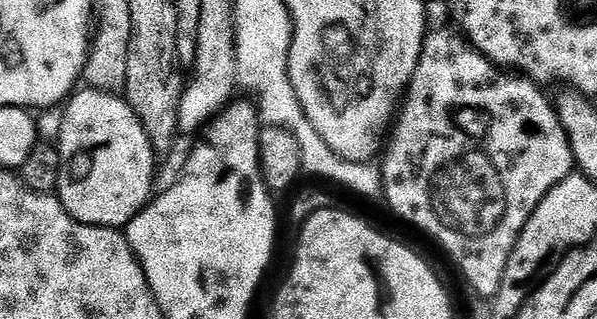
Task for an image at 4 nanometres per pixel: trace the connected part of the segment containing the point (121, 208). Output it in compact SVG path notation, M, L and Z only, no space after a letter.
M90 87L81 89L66 102L68 105L67 107L65 105L62 110L63 122L60 125L60 135L57 140L59 151L57 196L67 214L73 219L86 225L100 225L106 229L122 230L142 211L144 205L152 200L151 184L155 181L157 149L151 144L149 135L139 122L139 117L132 111L131 104L122 96Z

